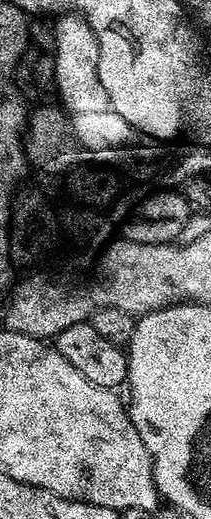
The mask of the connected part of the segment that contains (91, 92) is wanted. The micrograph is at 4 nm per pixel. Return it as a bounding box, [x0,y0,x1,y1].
[51,19,110,114]

